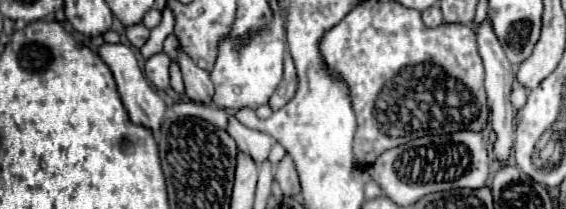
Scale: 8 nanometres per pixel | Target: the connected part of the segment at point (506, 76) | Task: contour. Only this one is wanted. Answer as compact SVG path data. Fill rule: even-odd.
M488 21L482 23L478 35L478 53L484 61L484 69L486 69L486 93L488 93L488 107L490 107L490 123L492 129L496 133L496 141L494 141L494 159L500 163L506 163L512 155L514 149L514 115L516 109L510 105L510 91L512 91L512 83L514 83L514 67L512 63L506 59L502 45L498 43L492 27Z

